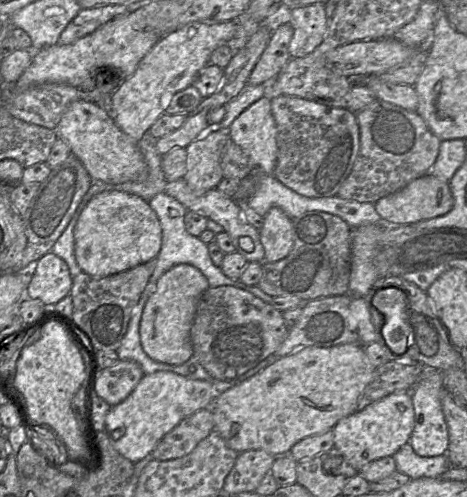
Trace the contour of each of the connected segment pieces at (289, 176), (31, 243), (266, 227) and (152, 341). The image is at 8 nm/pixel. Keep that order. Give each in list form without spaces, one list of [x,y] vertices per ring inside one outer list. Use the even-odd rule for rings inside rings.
[[[294,96],[272,99],[271,111],[277,127],[274,177],[308,198],[336,196],[359,153],[360,130],[356,113]]]
[[[72,153],[62,164],[51,169],[47,178],[39,184],[34,198],[22,216],[27,236],[27,245],[23,251],[25,266],[33,266],[44,254],[50,252],[93,182],[86,168]]]
[[[272,207],[267,212],[259,233],[265,262],[277,262],[291,252],[294,245],[292,220],[280,208]]]
[[[190,264],[175,265],[159,278],[157,289],[147,300],[140,321],[141,345],[152,360],[182,365],[193,356],[190,331],[197,304],[209,287],[205,275]]]

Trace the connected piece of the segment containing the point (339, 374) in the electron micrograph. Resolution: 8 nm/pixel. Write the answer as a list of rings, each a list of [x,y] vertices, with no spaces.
[[[356,344],[297,349],[218,394],[209,407],[214,418],[213,431],[224,439],[230,449],[238,453],[263,450],[274,457],[287,455],[300,440],[333,429],[339,420],[357,411],[359,396],[372,379],[374,370],[375,367],[367,358],[364,347]]]

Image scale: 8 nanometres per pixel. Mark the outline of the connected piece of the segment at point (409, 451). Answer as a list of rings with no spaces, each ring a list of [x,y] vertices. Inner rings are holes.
[[[409,441],[392,455],[396,464],[396,471],[410,477],[418,479],[422,477],[437,478],[450,468],[447,455],[421,457],[417,455]]]

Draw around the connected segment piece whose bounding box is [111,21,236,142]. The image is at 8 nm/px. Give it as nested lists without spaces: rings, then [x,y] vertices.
[[[235,21],[216,24],[192,22],[166,34],[140,61],[134,74],[124,79],[112,95],[111,117],[125,134],[139,142],[155,121],[165,113],[172,97],[192,83],[209,63],[212,52],[221,45],[227,45],[236,33]]]

